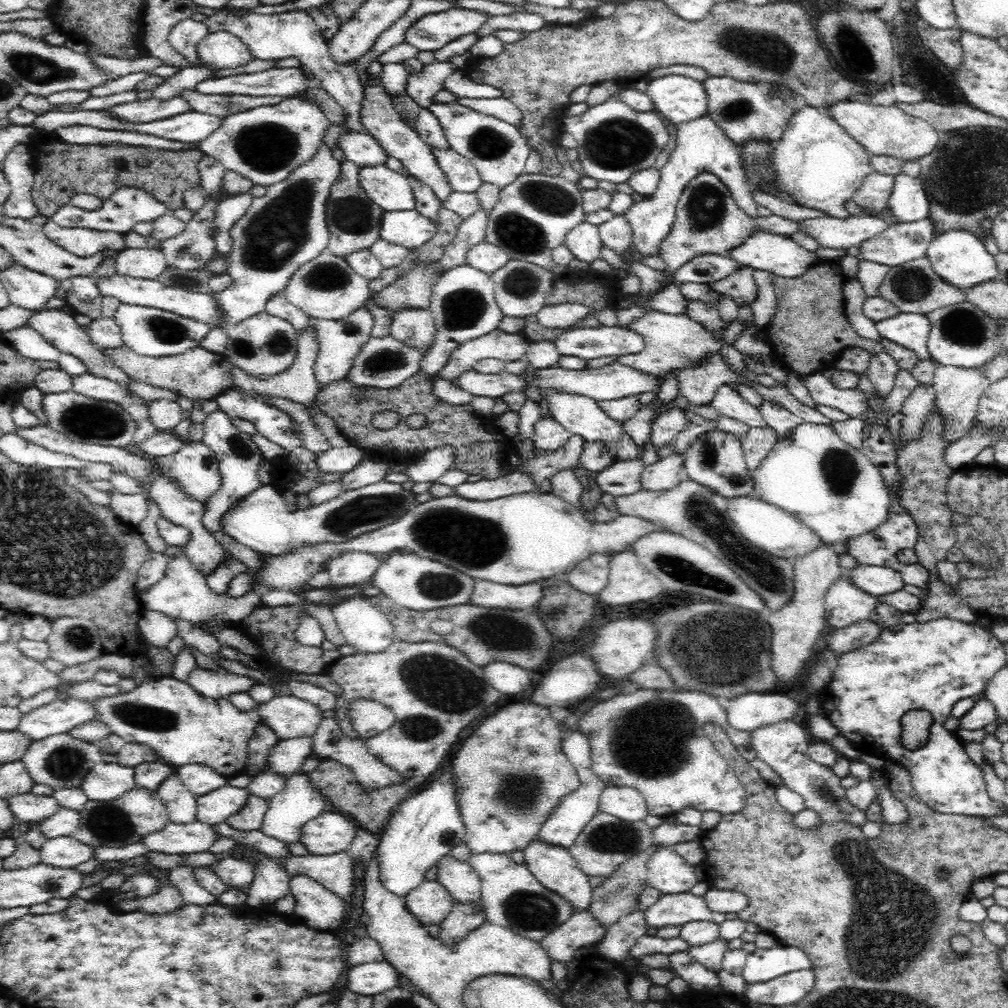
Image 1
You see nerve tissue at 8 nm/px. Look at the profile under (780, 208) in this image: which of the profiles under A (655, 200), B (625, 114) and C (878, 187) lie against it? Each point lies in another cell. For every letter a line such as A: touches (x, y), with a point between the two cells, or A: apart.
A: touches (753, 199)
B: apart
C: apart

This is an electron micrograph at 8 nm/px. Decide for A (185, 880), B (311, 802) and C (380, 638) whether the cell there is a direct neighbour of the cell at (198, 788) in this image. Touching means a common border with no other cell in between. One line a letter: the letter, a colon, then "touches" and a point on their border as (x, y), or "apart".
A: apart
B: apart
C: apart

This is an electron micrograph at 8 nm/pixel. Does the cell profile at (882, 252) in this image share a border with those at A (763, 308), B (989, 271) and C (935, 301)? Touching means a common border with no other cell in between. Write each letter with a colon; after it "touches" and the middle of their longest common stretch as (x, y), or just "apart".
A: apart
B: touches (928, 244)
C: touches (907, 261)

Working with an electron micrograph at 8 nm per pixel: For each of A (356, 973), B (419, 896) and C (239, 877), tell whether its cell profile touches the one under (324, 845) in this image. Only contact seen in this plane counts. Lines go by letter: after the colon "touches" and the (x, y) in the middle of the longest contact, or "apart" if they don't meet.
A: apart
B: apart
C: apart

